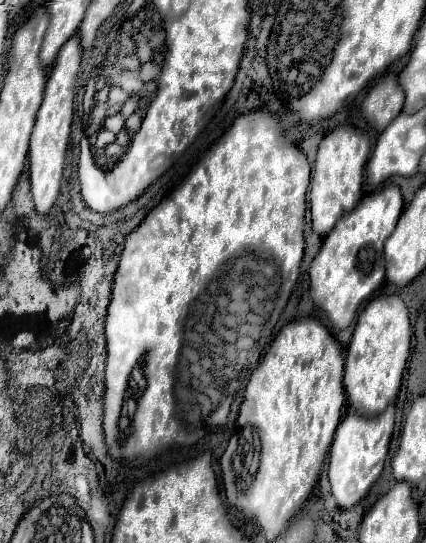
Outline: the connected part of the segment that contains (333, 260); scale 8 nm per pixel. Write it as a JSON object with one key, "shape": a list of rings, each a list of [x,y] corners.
{"shape":[[[386,185],[376,193],[366,195],[350,215],[334,225],[334,231],[326,235],[320,253],[310,267],[310,297],[326,311],[336,329],[346,329],[358,307],[370,299],[370,295],[384,281],[384,239],[394,231],[396,221],[404,209],[402,193],[396,185]]]}

